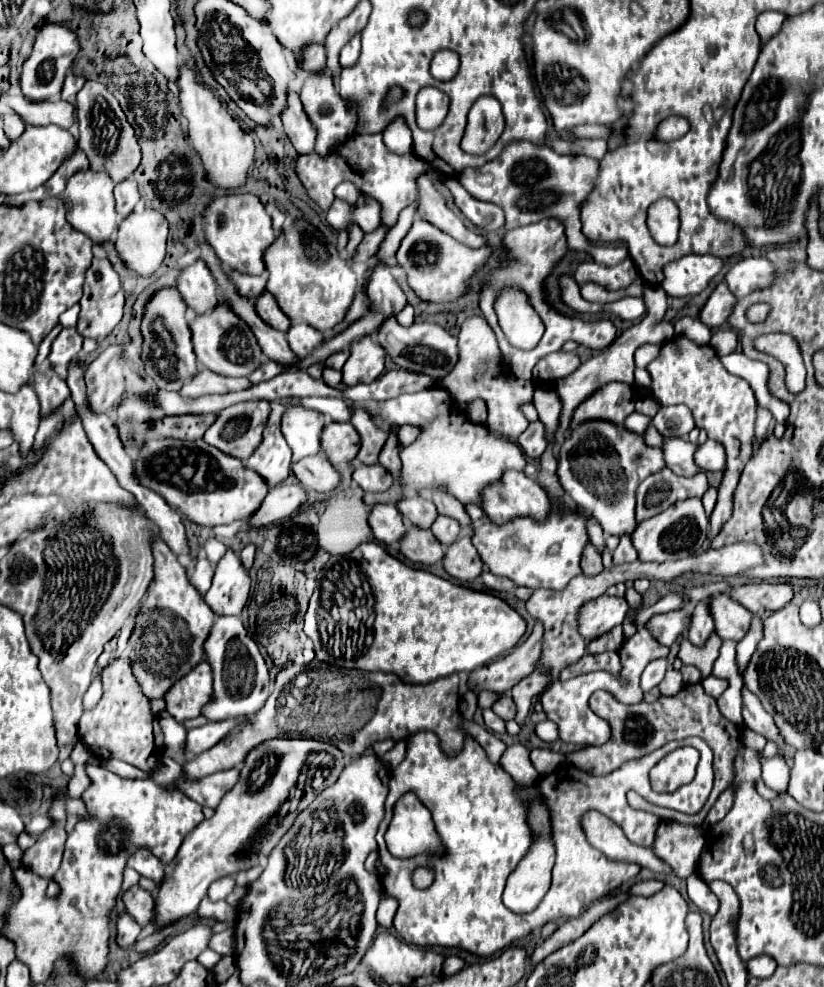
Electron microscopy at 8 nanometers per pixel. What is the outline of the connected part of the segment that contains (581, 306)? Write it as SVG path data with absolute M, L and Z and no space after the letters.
M563 277L561 279L561 297L575 311L581 311L581 313L587 313L587 311L589 313L597 313L597 311L601 311L601 305L599 303L589 303L589 301L585 301L581 297L579 287L577 287L577 283L571 277Z

